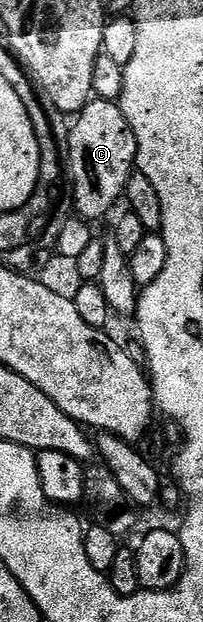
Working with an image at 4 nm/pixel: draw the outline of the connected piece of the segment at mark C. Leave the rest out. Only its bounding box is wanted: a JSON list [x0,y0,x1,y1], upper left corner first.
[65,98,137,220]

